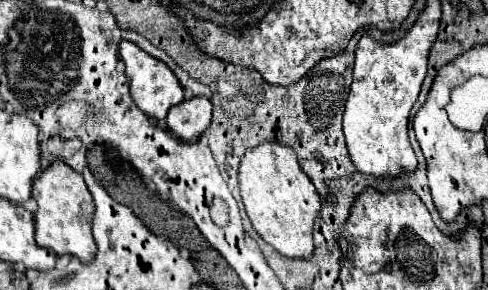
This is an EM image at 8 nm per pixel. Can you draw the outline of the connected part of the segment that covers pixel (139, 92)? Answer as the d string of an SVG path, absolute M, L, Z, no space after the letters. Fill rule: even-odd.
M122 41L120 43L120 59L126 63L126 77L128 77L128 85L130 85L130 95L134 99L134 103L138 105L138 109L144 111L148 117L164 119L168 109L172 105L178 105L184 99L184 91L182 91L182 85L178 83L176 75L162 61L144 53L138 45L134 45L130 41Z

